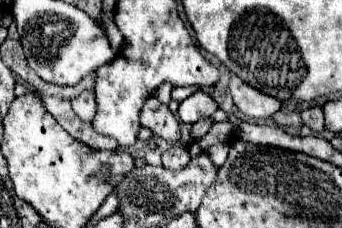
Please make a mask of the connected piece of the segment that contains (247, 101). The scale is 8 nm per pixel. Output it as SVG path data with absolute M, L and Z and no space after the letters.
M231 74L231 78L229 78L229 92L231 92L233 102L239 108L239 112L249 118L259 118L259 120L271 118L271 114L281 108L281 102L277 98L251 88L235 74Z

